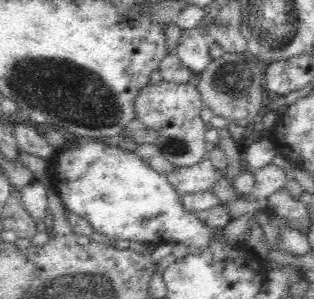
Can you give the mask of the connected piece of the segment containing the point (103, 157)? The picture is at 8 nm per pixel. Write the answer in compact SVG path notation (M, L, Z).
M78 138L71 144L64 144L63 148L56 150L48 162L49 182L56 188L61 204L66 214L72 213L79 218L84 218L94 230L106 234L111 242L129 240L158 246L170 243L183 244L187 248L206 248L216 241L226 245L244 245L248 241L251 231L250 215L233 218L222 228L208 227L198 219L197 213L185 209L181 195L167 181L167 176L158 174L135 151L126 151L117 145L110 145L103 140Z

